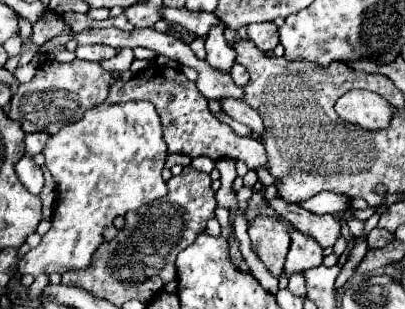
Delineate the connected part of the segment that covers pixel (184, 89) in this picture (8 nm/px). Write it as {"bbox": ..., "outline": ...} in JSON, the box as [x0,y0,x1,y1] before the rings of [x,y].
{"bbox":[107,67,267,169],"outline":[[[147,67],[145,71],[139,71],[133,75],[129,81],[115,79],[111,93],[107,97],[107,103],[127,103],[133,99],[143,99],[151,101],[161,115],[163,121],[163,137],[167,143],[169,153],[179,153],[179,155],[189,155],[189,157],[211,157],[211,159],[241,159],[249,169],[265,167],[267,155],[265,147],[251,137],[239,137],[229,125],[219,123],[209,107],[207,99],[199,93],[195,83],[189,83],[181,71],[173,69],[163,69],[163,67]]]}

